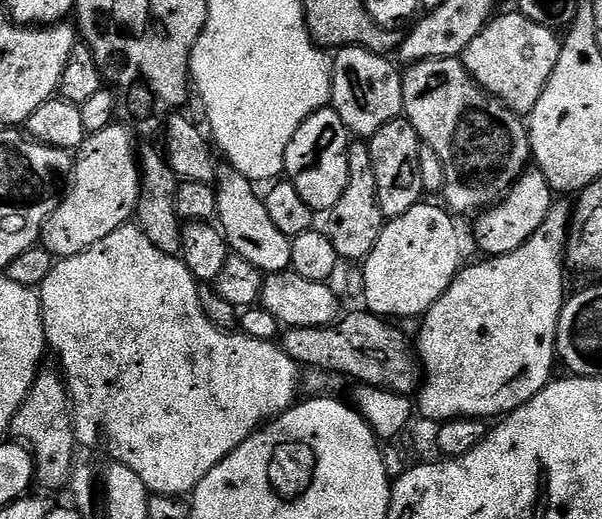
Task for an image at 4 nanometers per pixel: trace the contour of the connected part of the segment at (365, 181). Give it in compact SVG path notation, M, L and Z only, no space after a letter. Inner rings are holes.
M352 143L349 150L349 182L345 186L345 194L337 201L330 212L326 213L325 231L333 242L333 250L337 250L340 261L356 260L362 262L377 246L377 238L381 238L385 217L381 210L381 202L377 194L377 174L373 170L371 149L366 143Z

